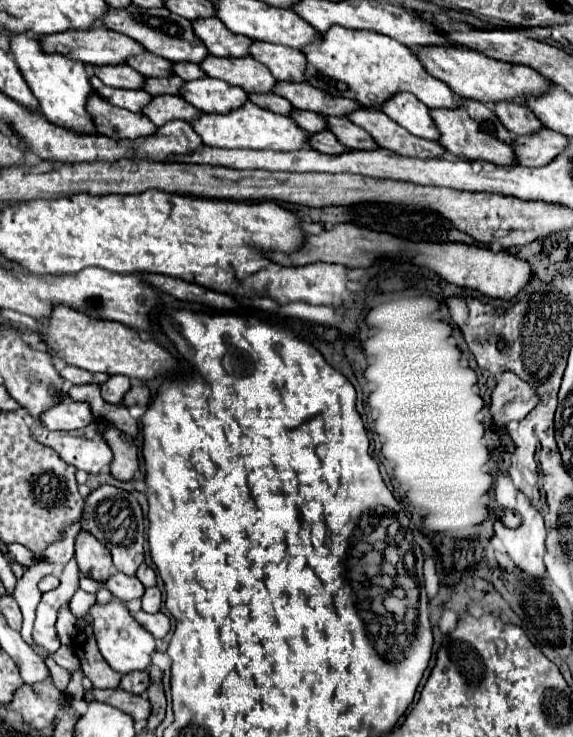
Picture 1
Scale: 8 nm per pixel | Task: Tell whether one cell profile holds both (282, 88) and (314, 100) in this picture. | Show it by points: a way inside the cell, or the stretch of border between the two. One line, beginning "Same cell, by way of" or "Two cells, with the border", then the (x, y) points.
Same cell, by way of (302, 86)

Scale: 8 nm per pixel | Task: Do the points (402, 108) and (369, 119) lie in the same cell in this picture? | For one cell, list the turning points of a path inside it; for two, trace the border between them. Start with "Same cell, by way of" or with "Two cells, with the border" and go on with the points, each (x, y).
Two cells, with the border (379, 109), (386, 116), (394, 120), (394, 122), (400, 124), (402, 128), (405, 128), (410, 134), (418, 138), (437, 141)

